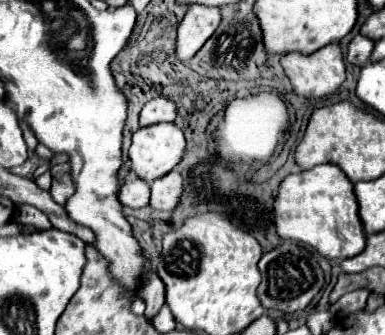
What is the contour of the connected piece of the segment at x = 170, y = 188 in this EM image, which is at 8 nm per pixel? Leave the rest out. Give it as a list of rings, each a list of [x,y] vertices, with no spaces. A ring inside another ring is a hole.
[[[174,168],[170,174],[158,178],[152,182],[152,196],[150,196],[150,206],[156,210],[174,210],[180,202],[182,196],[182,176]]]

